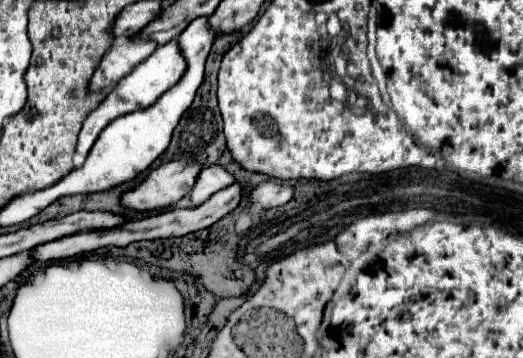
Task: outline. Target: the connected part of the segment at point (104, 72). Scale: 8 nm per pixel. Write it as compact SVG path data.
M126 38L114 40L108 54L100 60L100 66L96 68L88 90L112 88L118 80L130 74L132 68L144 62L154 50L156 44L150 40L126 40Z

